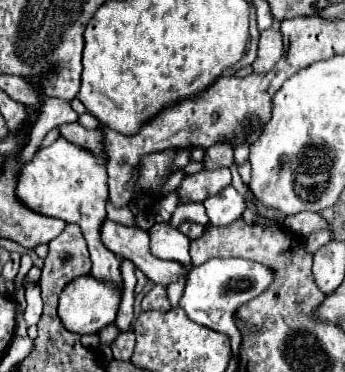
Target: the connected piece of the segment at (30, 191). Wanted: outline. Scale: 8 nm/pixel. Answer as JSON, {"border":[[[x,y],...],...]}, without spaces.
{"border":[[[57,139],[53,145],[43,147],[35,153],[35,157],[23,167],[17,183],[17,197],[37,213],[63,219],[67,223],[77,223],[89,243],[89,253],[93,261],[91,277],[121,285],[121,261],[115,253],[111,253],[101,239],[97,239],[97,227],[101,227],[101,219],[105,219],[105,203],[109,199],[107,185],[107,169],[99,157],[93,157],[91,151],[77,147],[67,139]]]}

